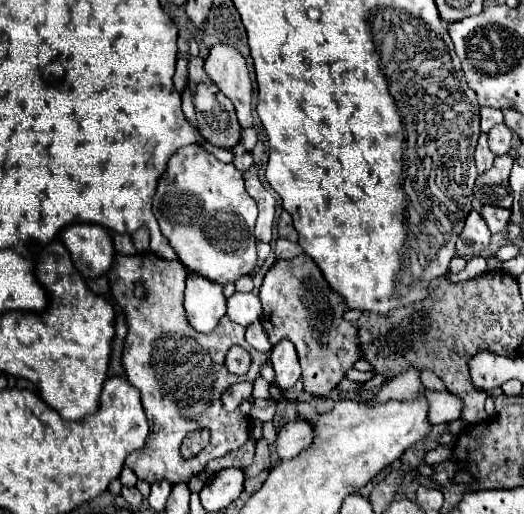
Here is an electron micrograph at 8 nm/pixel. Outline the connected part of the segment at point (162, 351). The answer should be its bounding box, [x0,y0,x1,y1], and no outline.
[107,252,267,484]

